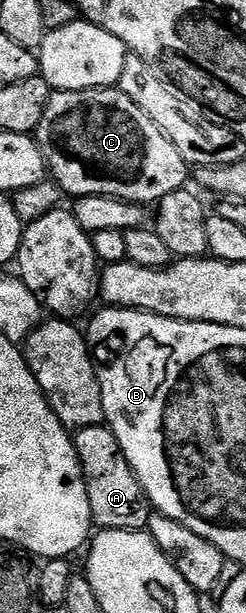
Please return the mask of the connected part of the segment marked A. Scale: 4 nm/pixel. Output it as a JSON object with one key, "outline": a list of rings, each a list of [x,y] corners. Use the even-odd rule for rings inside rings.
{"outline":[[[108,426],[83,427],[76,432],[77,456],[81,458],[81,468],[85,471],[85,481],[89,485],[89,500],[93,522],[98,528],[110,531],[145,531],[149,523],[149,507],[141,500],[142,480],[138,472],[125,459],[119,441]]]}

